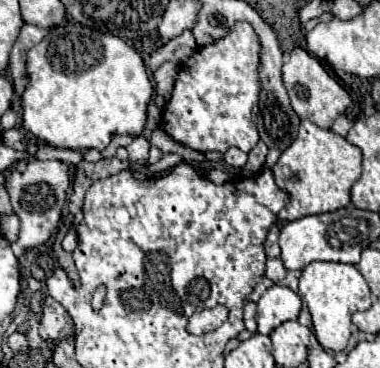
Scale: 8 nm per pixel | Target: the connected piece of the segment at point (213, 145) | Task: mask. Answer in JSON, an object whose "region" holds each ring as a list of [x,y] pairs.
{"region":[[[249,23],[235,25],[221,41],[199,47],[193,57],[181,65],[159,127],[177,143],[201,153],[225,153],[229,147],[249,153],[259,141],[255,125],[259,101],[257,65],[259,41]]]}

